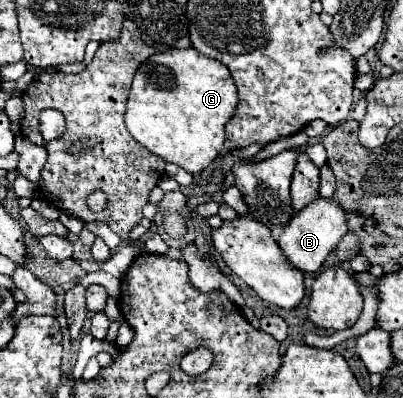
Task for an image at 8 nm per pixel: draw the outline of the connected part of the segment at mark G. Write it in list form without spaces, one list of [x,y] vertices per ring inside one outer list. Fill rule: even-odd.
[[[172,48],[166,52],[152,54],[146,62],[142,62],[142,66],[138,66],[130,86],[130,96],[126,100],[124,124],[132,138],[136,138],[142,146],[146,146],[150,152],[158,154],[166,162],[178,164],[188,172],[202,172],[220,154],[222,144],[226,140],[224,124],[234,114],[236,104],[236,86],[230,76],[230,70],[222,62],[202,56],[194,48]]]

